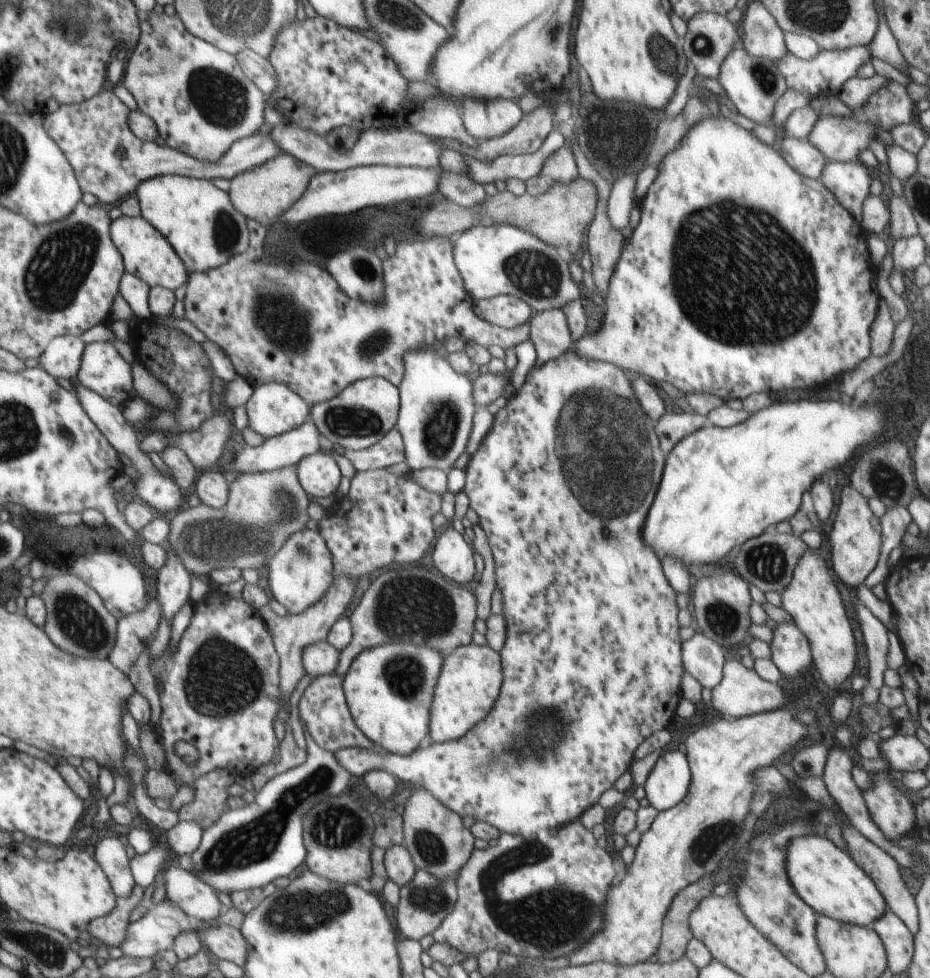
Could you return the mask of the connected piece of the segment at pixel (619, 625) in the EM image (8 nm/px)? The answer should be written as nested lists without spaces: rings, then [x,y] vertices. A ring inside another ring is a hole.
[[[568,349],[564,352],[564,354],[562,354],[562,356],[560,356],[560,358],[550,359],[546,362],[546,364],[544,364],[544,366],[530,370],[526,375],[525,382],[522,384],[520,390],[516,391],[515,394],[508,399],[506,406],[501,408],[494,415],[493,427],[490,429],[490,432],[484,436],[482,442],[479,444],[478,450],[471,455],[467,465],[464,468],[465,482],[464,486],[462,486],[462,490],[469,496],[469,506],[472,507],[472,510],[476,511],[476,514],[479,516],[479,525],[484,529],[484,532],[488,537],[495,562],[497,587],[500,588],[500,594],[502,594],[502,616],[504,616],[504,622],[506,622],[506,640],[504,640],[504,646],[502,646],[499,652],[503,680],[500,688],[500,694],[498,694],[498,700],[496,700],[496,704],[494,704],[494,708],[488,713],[488,716],[484,718],[484,720],[481,720],[477,725],[474,725],[464,737],[459,738],[457,741],[445,743],[434,743],[427,741],[424,745],[418,747],[412,754],[405,757],[384,753],[382,750],[381,754],[377,754],[376,751],[373,752],[366,749],[355,749],[354,747],[338,749],[333,753],[337,758],[337,761],[342,765],[342,768],[347,770],[351,776],[364,776],[369,770],[374,769],[385,770],[386,772],[392,774],[392,776],[403,780],[403,782],[407,785],[413,785],[416,789],[428,790],[428,792],[431,792],[442,804],[445,804],[450,810],[453,810],[461,817],[473,816],[477,821],[488,822],[488,824],[495,826],[500,832],[508,832],[508,834],[523,836],[524,838],[526,838],[528,834],[534,834],[534,832],[538,834],[540,831],[549,831],[557,829],[562,825],[567,825],[573,820],[580,819],[591,806],[594,806],[594,804],[599,801],[602,794],[604,794],[604,792],[608,789],[612,789],[614,783],[629,770],[629,767],[635,760],[635,750],[638,746],[640,746],[646,738],[652,736],[654,732],[661,731],[668,726],[671,719],[677,712],[679,702],[682,700],[680,680],[682,680],[682,674],[685,674],[685,668],[682,668],[681,644],[683,642],[680,640],[680,624],[678,624],[679,612],[678,606],[676,606],[676,594],[674,594],[674,589],[670,588],[670,584],[666,584],[666,578],[664,578],[664,572],[662,572],[660,560],[654,556],[654,552],[652,552],[650,548],[646,548],[646,546],[644,546],[642,536],[640,536],[640,530],[642,530],[642,524],[644,524],[646,512],[648,512],[648,508],[650,508],[654,502],[654,497],[656,496],[656,491],[658,490],[664,467],[665,456],[659,445],[658,435],[655,431],[655,421],[645,414],[642,406],[636,400],[634,390],[632,390],[632,384],[630,384],[628,376],[624,373],[624,369],[621,369],[619,366],[606,361],[586,360],[586,358],[580,358],[580,356],[576,356],[572,350]],[[548,708],[552,708],[552,712],[558,712],[558,714],[562,714],[562,718],[566,718],[566,730],[564,730],[564,734],[562,734],[562,736],[558,736],[558,742],[554,744],[554,746],[556,746],[554,750],[550,750],[550,752],[542,750],[542,754],[538,754],[538,746],[540,746],[540,742],[542,742],[546,748],[550,748],[550,746],[552,746],[552,742],[554,742],[554,736],[556,736],[556,734],[560,734],[560,726],[558,726],[558,722],[554,722],[554,720],[552,720],[552,716],[548,716],[548,714],[536,714],[536,712],[540,712],[540,710],[548,710]],[[532,724],[534,724],[532,734],[534,734],[540,742],[530,744],[530,750],[526,750],[526,754],[522,756],[522,764],[512,764],[512,762],[516,762],[516,760],[514,760],[514,756],[518,756],[518,752],[516,752],[516,750],[520,750],[518,742],[526,742],[526,740],[524,740],[524,734],[528,736],[528,726],[532,726]]]

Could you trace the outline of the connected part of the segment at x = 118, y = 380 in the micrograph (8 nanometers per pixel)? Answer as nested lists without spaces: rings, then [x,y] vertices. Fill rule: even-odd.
[[[96,341],[85,344],[81,365],[77,374],[78,380],[102,398],[120,407],[123,402],[137,396],[133,387],[132,364],[126,363],[110,341]]]

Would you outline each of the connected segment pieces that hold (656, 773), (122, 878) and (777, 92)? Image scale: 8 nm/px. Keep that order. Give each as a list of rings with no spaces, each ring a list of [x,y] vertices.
[[[680,750],[664,751],[648,775],[645,792],[650,805],[665,811],[677,805],[690,790],[691,768]]]
[[[106,836],[97,842],[94,858],[108,877],[115,895],[126,898],[136,885],[126,855],[126,846],[116,836]]]
[[[738,44],[722,62],[717,80],[739,114],[755,122],[758,126],[764,125],[777,130],[772,121],[774,106],[787,91],[787,87],[786,80],[782,78],[776,63],[764,57],[752,56],[747,53],[742,44]]]

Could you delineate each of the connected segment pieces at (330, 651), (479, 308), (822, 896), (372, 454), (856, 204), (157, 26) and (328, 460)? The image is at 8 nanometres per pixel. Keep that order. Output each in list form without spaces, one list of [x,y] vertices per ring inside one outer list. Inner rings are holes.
[[[316,642],[304,648],[304,668],[309,675],[330,675],[336,674],[336,666],[340,660],[340,650],[336,650],[328,642]]]
[[[508,294],[486,300],[476,300],[474,303],[475,313],[481,319],[505,329],[522,326],[535,313],[524,300]]]
[[[822,833],[793,838],[787,846],[786,872],[796,894],[818,915],[826,915],[840,922],[871,926],[886,910],[886,903],[873,880],[854,862],[848,851],[841,850]]]
[[[394,427],[380,439],[380,442],[361,451],[346,449],[345,455],[354,465],[356,472],[385,469],[392,464],[404,462],[405,446],[401,434]]]
[[[855,159],[851,162],[828,162],[819,180],[861,224],[863,202],[870,192],[873,178],[874,174],[870,172],[870,168]]]
[[[152,10],[145,16],[131,54],[122,85],[132,93],[138,108],[157,124],[158,135],[171,149],[194,156],[200,162],[218,164],[236,140],[254,135],[264,124],[267,98],[242,72],[235,55],[192,34],[177,14],[170,16]]]
[[[318,451],[305,456],[297,466],[299,483],[310,497],[326,498],[336,493],[342,475],[334,457],[328,452]]]

